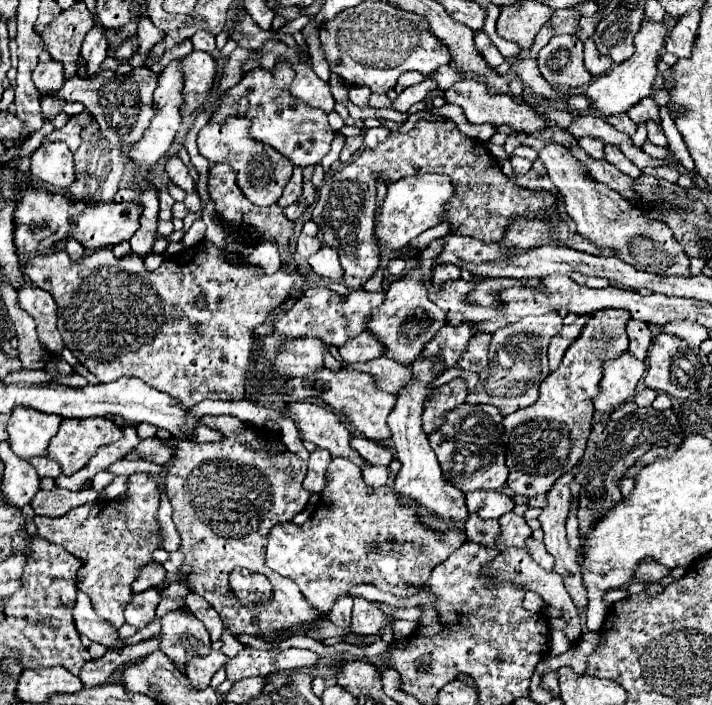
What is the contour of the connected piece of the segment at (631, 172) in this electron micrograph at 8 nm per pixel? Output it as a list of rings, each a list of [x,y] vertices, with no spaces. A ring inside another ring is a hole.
[[[606,144],[606,148],[604,148],[604,158],[606,158],[606,162],[610,162],[610,164],[614,164],[618,170],[622,170],[624,174],[628,174],[630,178],[638,178],[642,172],[640,172],[640,168],[638,166],[634,166],[626,156],[624,156],[624,152],[618,148],[618,146],[612,146],[612,144]]]

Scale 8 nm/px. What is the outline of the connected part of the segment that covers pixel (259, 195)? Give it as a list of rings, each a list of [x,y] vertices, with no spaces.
[[[246,98],[238,102],[238,114],[227,118],[224,124],[208,122],[200,132],[198,132],[198,152],[210,162],[210,164],[228,164],[236,172],[236,184],[242,190],[242,194],[256,206],[264,208],[270,204],[276,204],[278,198],[282,196],[284,186],[292,178],[292,164],[280,156],[274,148],[268,148],[268,144],[252,140],[248,127],[250,120],[246,117],[249,103]]]

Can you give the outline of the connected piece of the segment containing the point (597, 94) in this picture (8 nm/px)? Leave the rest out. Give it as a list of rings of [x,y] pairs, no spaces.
[[[644,22],[640,32],[634,36],[634,46],[636,46],[634,56],[630,56],[624,64],[608,70],[600,78],[596,78],[592,84],[588,84],[584,94],[592,98],[592,110],[598,110],[600,114],[606,114],[606,116],[608,114],[622,114],[622,112],[628,112],[628,108],[632,108],[642,98],[652,94],[650,86],[658,74],[656,62],[658,62],[658,56],[664,46],[664,38],[666,38],[664,26],[666,26],[664,22],[656,22],[656,24]]]

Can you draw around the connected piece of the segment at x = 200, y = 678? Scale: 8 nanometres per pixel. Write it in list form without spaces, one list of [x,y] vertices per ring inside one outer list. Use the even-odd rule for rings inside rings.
[[[212,650],[208,656],[194,656],[186,666],[184,674],[188,674],[188,680],[194,688],[206,688],[216,674],[218,668],[222,668],[228,662],[228,658],[222,652]]]

